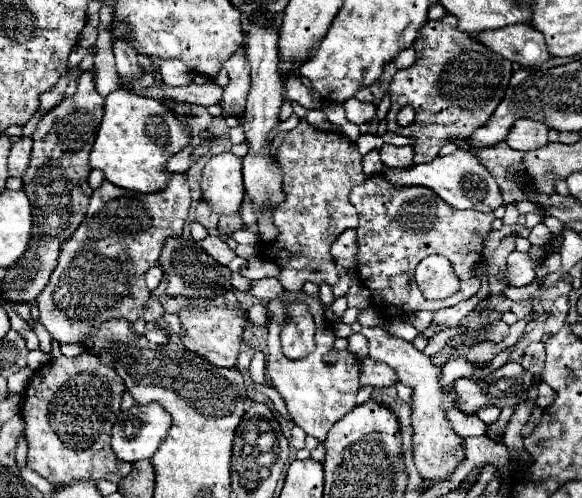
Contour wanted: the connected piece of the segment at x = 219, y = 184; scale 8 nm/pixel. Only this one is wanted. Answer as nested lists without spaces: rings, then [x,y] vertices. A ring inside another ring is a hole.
[[[231,152],[211,156],[203,168],[201,190],[217,214],[239,214],[245,196],[241,158]]]

